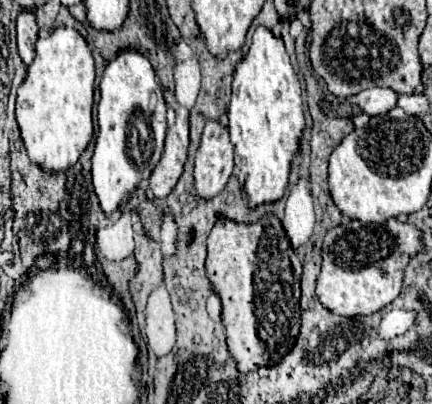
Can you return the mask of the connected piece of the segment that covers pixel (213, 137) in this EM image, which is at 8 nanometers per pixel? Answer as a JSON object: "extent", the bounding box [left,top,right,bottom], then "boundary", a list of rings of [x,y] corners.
{"extent":[194,122,234,200],"boundary":[[[206,122],[200,148],[194,162],[194,188],[200,200],[218,196],[234,168],[234,146],[230,144],[228,130],[220,122]]]}

